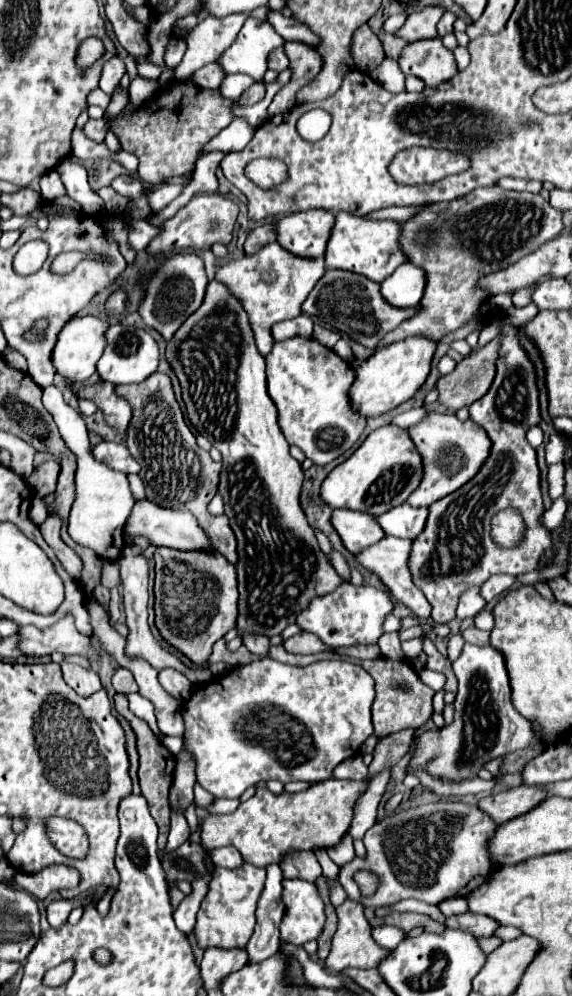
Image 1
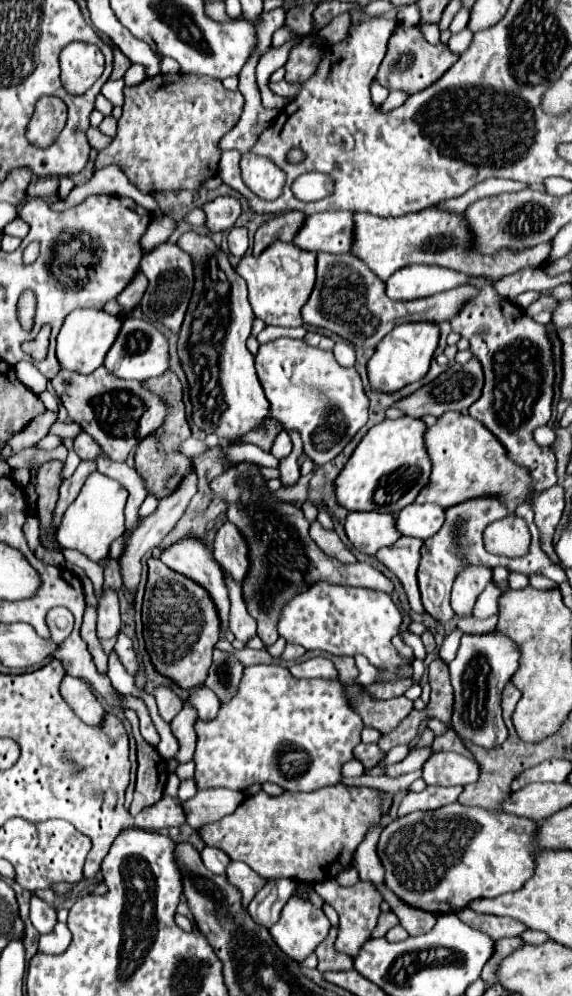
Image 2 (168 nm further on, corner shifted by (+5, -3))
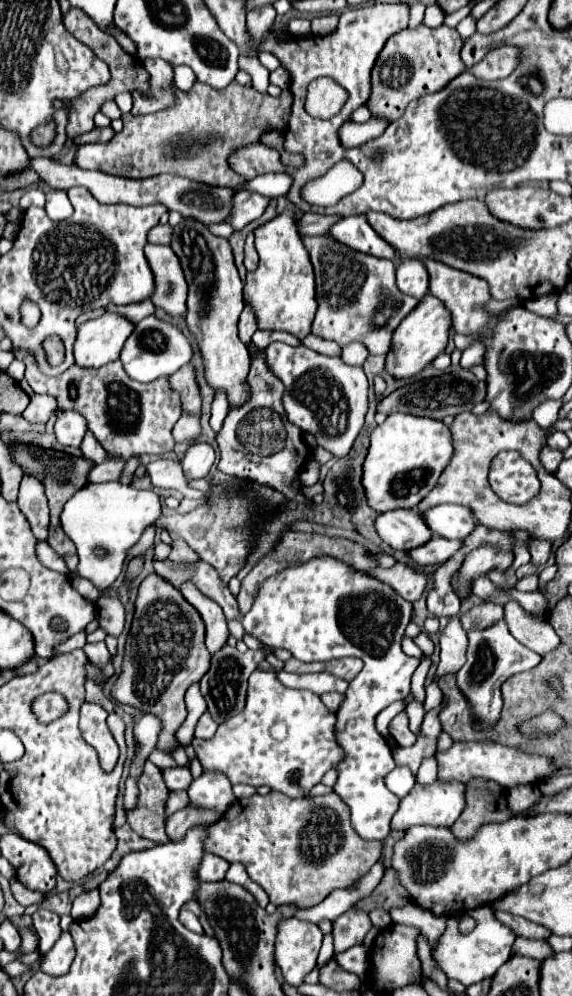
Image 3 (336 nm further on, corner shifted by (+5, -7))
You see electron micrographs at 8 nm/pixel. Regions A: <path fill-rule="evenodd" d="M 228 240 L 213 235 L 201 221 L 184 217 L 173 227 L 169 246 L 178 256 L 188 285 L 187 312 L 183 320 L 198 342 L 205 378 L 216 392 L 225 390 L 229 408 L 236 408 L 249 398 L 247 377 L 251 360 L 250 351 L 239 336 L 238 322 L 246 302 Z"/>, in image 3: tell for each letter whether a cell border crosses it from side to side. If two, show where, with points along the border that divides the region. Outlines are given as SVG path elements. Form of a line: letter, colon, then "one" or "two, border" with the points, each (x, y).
A: one

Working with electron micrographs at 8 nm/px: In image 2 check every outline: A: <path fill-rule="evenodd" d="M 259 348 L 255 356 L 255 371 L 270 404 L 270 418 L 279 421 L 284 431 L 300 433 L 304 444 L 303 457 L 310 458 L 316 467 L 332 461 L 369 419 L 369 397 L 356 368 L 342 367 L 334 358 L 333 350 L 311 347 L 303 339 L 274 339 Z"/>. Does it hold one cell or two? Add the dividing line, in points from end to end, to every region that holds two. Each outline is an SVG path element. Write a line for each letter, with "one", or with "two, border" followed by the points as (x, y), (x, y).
A: one

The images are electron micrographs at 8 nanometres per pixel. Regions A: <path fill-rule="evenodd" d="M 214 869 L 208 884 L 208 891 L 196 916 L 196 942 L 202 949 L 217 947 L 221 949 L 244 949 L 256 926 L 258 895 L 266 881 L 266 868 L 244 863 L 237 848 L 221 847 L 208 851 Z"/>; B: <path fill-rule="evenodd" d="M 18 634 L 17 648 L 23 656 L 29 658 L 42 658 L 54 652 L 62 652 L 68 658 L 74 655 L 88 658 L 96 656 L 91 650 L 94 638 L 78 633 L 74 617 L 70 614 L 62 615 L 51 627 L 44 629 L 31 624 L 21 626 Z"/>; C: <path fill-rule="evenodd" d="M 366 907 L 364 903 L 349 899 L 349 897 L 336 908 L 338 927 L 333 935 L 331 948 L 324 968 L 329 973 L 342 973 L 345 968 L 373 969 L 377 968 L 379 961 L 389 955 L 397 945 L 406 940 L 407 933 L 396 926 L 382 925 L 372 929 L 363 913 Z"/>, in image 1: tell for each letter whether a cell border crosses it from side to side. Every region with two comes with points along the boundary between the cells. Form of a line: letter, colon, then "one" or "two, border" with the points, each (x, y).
A: two, border (243, 863), (232, 868), (214, 867)
B: one
C: two, border (372, 929), (372, 937), (388, 951)

